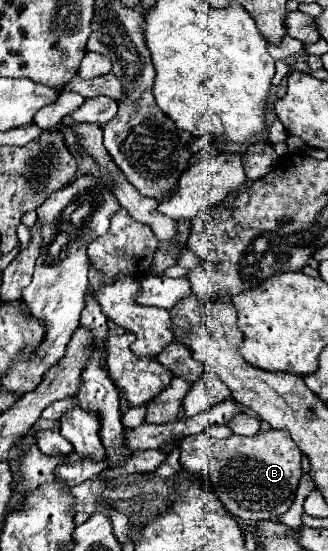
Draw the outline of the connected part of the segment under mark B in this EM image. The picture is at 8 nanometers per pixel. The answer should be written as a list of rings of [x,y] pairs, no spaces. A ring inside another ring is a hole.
[[[287,430],[257,432],[255,436],[231,436],[227,440],[215,440],[207,432],[201,432],[197,436],[187,436],[181,442],[179,462],[181,462],[181,468],[189,472],[191,476],[199,476],[207,480],[213,486],[213,492],[217,494],[217,498],[225,504],[225,508],[233,516],[243,518],[243,520],[269,520],[269,518],[277,518],[285,514],[287,508],[293,504],[295,490],[303,474],[301,450]]]

